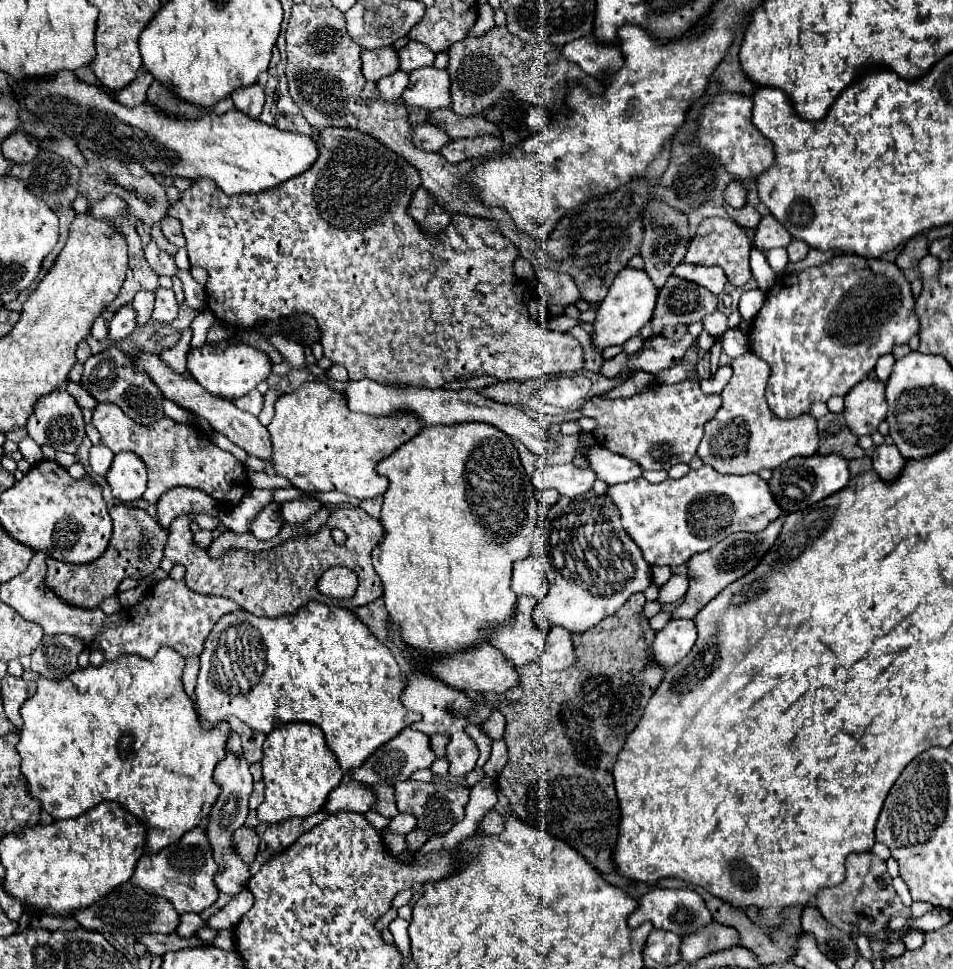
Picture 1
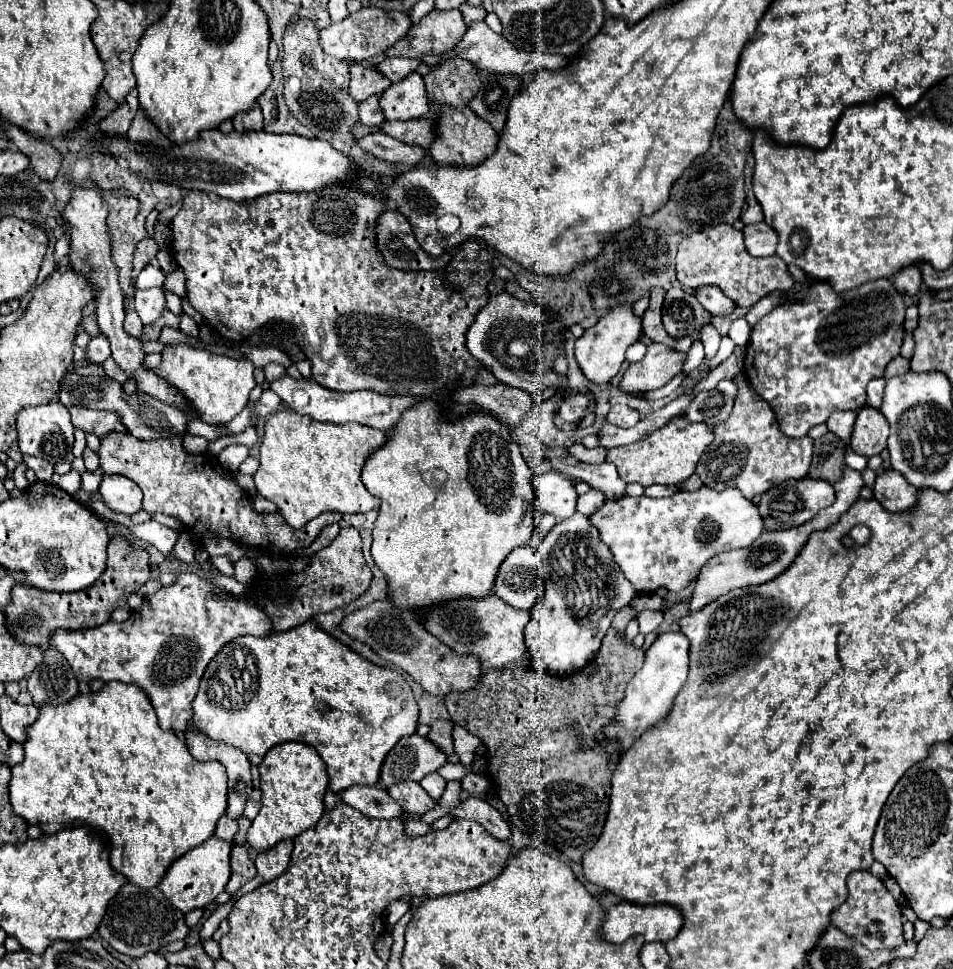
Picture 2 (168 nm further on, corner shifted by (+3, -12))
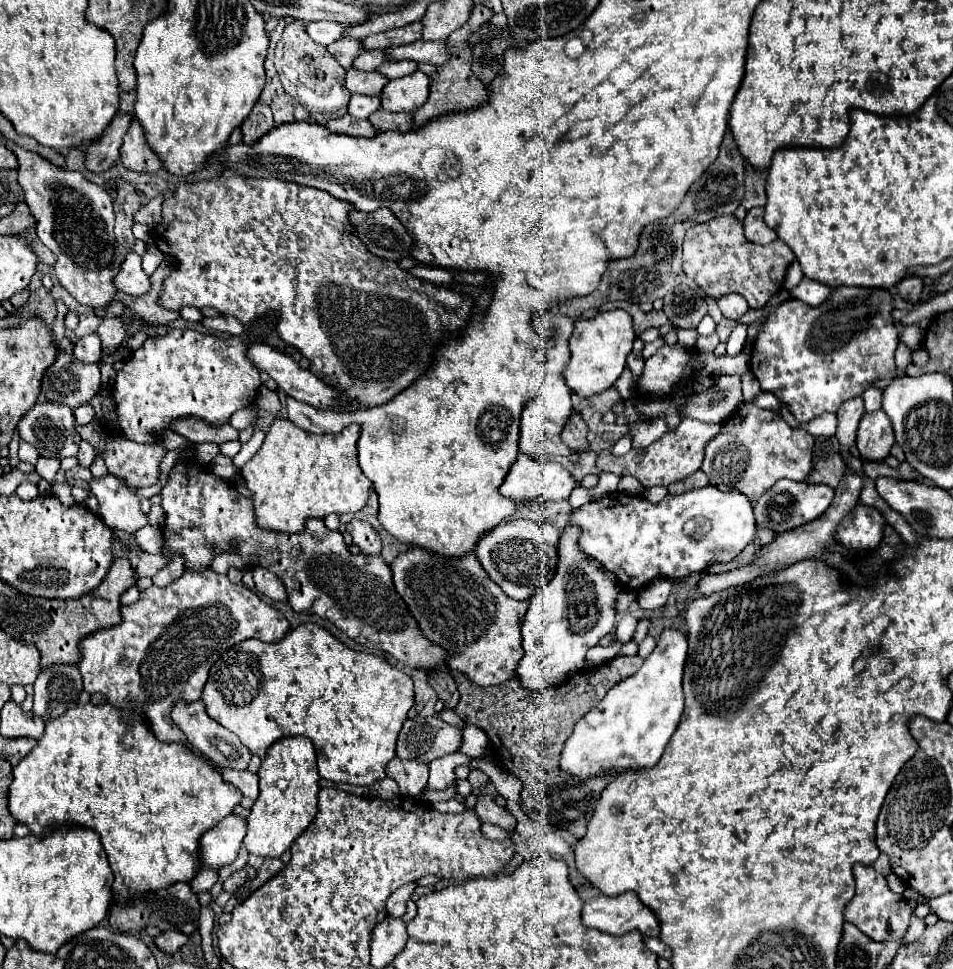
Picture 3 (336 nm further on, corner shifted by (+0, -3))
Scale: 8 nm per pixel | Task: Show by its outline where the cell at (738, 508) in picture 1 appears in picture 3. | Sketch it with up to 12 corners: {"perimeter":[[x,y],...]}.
{"perimeter":[[614,491],[574,509],[582,549],[630,591],[730,563],[748,497],[660,503]]}

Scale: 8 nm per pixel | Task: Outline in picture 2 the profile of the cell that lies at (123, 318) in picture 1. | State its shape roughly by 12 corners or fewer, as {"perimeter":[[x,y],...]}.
{"perimeter":[[103,334],[87,344],[85,360],[101,364],[109,358],[109,342]]}

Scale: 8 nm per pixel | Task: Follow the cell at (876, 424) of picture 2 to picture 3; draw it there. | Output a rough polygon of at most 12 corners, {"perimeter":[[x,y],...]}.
{"perimeter":[[882,409],[864,413],[856,437],[862,459],[882,461],[894,433]]}

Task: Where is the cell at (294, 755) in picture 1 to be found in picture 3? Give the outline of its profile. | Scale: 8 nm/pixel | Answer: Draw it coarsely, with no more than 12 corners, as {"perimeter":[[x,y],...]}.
{"perimeter":[[308,737],[276,741],[258,771],[244,847],[278,857],[314,821]]}

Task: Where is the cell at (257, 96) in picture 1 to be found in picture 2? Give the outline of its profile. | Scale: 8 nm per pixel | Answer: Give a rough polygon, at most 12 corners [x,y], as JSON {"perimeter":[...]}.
{"perimeter":[[261,108],[233,118],[235,132],[263,130]]}

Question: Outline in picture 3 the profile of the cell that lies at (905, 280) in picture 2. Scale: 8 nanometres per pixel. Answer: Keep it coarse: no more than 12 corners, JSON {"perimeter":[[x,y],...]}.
{"perimeter":[[904,277],[896,285],[902,299],[920,301],[922,287],[920,277]]}

